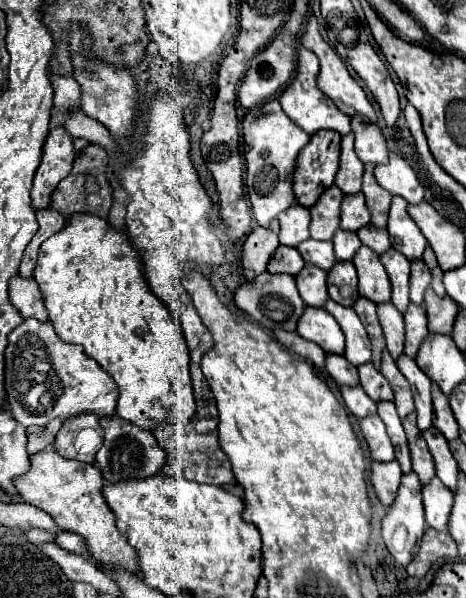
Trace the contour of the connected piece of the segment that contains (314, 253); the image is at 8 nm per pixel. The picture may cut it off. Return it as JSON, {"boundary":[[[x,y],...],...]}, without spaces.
{"boundary":[[[307,239],[307,241],[303,241],[303,245],[297,247],[297,251],[301,251],[301,257],[303,257],[309,265],[315,265],[315,267],[319,267],[319,269],[323,269],[323,271],[333,269],[333,265],[337,263],[331,241]]]}

